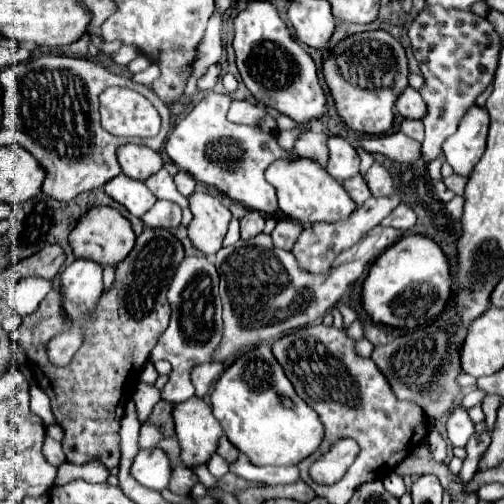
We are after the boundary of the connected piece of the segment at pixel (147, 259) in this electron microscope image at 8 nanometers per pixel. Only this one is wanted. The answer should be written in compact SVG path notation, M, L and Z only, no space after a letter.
M145 228L137 236L131 254L117 266L115 284L101 296L95 312L97 318L87 328L85 342L69 366L57 368L45 354L45 344L49 344L49 340L67 326L61 292L51 290L39 308L23 318L17 332L27 352L27 366L35 372L33 382L51 398L51 410L57 424L65 430L63 452L71 464L85 464L93 458L101 458L107 470L119 466L119 426L125 404L133 396L139 372L145 366L149 352L169 324L171 310L167 290L183 258L183 244L169 230Z

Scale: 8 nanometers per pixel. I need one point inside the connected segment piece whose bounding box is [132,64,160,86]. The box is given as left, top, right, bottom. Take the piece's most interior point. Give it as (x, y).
(146, 77)

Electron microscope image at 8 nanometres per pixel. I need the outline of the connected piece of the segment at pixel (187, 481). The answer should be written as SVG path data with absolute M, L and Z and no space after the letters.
M181 462L177 466L173 466L173 474L171 474L171 482L169 482L169 490L173 494L189 494L191 486L195 486L195 482L197 482L197 476L187 466L181 466Z

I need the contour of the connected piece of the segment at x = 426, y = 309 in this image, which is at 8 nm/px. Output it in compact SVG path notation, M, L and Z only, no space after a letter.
M405 234L373 262L363 284L363 308L377 324L419 328L443 312L453 296L451 286L451 262L447 254L429 236Z

